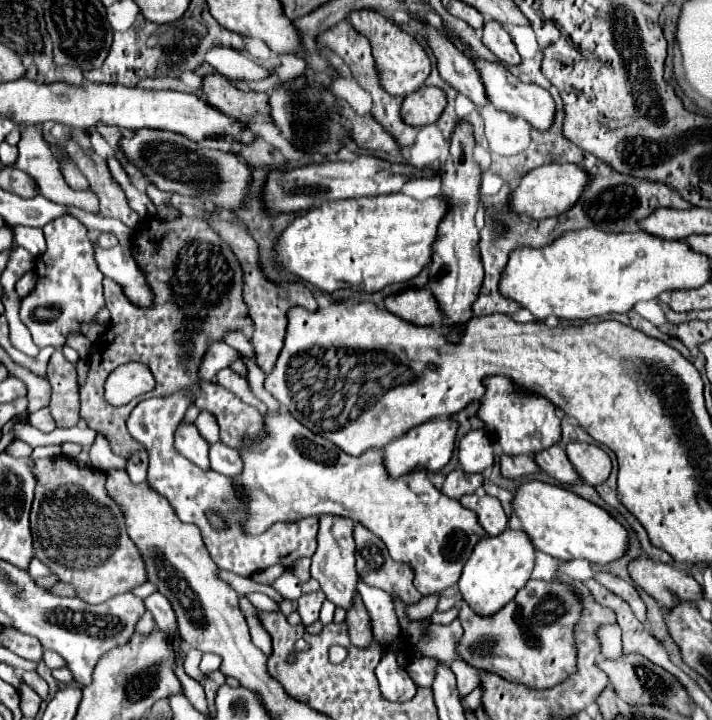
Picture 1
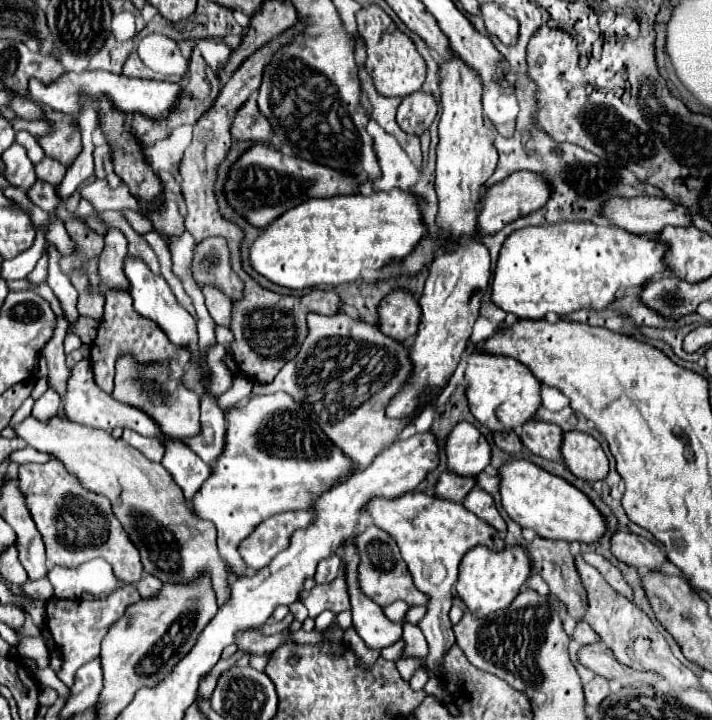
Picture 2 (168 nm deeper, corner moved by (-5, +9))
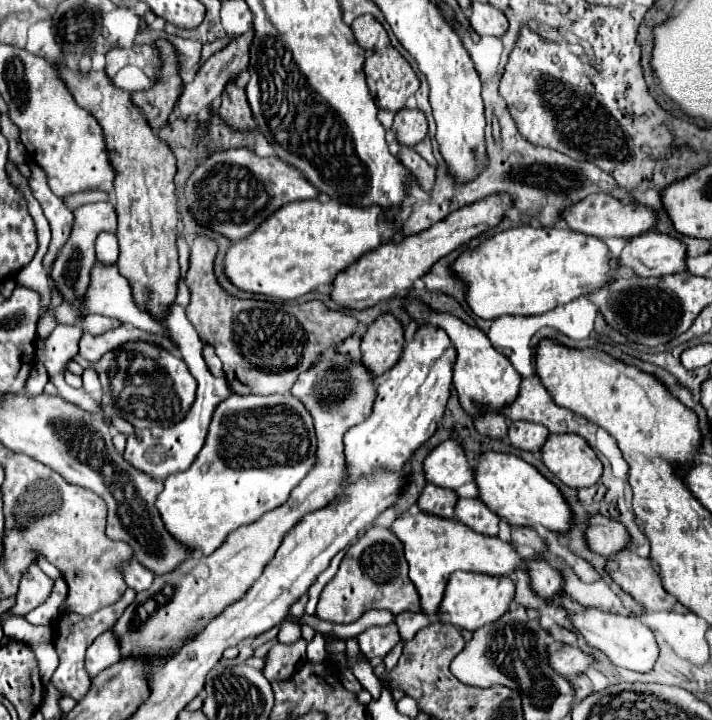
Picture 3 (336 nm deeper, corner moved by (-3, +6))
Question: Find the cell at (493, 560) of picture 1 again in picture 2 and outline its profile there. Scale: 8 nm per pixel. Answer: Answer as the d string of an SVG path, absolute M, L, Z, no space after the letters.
M474 546L460 562L460 576L456 584L458 596L466 608L482 618L500 608L508 608L518 596L520 588L530 576L530 556L522 546L506 546L504 550L490 550L486 546Z

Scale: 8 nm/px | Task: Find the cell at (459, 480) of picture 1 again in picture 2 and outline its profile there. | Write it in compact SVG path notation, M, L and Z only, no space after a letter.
M442 472L436 484L436 496L452 500L452 502L462 502L466 494L476 486L476 478L470 476L458 476L454 472Z

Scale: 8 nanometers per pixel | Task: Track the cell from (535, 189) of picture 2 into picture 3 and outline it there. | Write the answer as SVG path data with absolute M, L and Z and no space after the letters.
M482 199L482 203L474 203L474 207L462 207L462 211L450 213L444 221L436 223L420 235L406 237L400 243L390 241L374 251L364 253L362 259L336 275L330 291L332 301L346 309L366 309L378 301L406 293L412 283L422 277L440 257L478 237L486 229L496 227L502 219L502 211L506 211L506 199Z

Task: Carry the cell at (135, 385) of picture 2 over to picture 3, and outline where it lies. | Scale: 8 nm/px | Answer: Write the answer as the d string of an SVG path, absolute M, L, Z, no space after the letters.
M128 341L120 347L108 351L96 363L84 361L80 355L73 358L82 367L90 367L98 373L104 397L102 405L116 417L126 419L138 429L148 427L170 427L184 419L186 411L194 403L196 379L190 375L186 363L164 351L156 343L148 341Z

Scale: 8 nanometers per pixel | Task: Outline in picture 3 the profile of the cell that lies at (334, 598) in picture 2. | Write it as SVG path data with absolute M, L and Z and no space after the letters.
M370 527L348 549L336 577L322 589L316 615L330 623L354 623L370 609L386 609L392 615L414 611L420 613L420 595L408 577L402 541L388 527Z

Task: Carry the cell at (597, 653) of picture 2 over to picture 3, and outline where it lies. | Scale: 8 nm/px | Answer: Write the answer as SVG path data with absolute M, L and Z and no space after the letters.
M548 641L546 649L548 649L550 667L554 671L558 671L558 675L562 675L562 677L576 675L578 671L586 671L592 663L590 655L582 653L578 647L572 647L572 645Z

